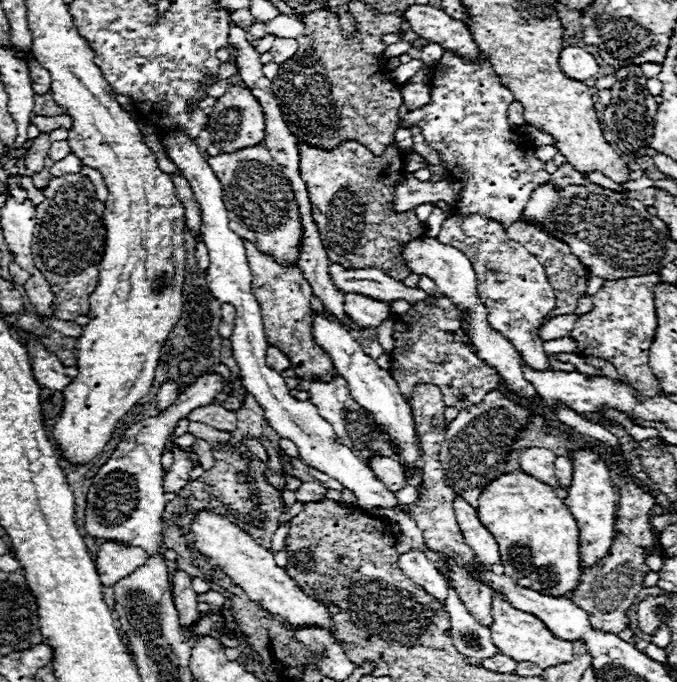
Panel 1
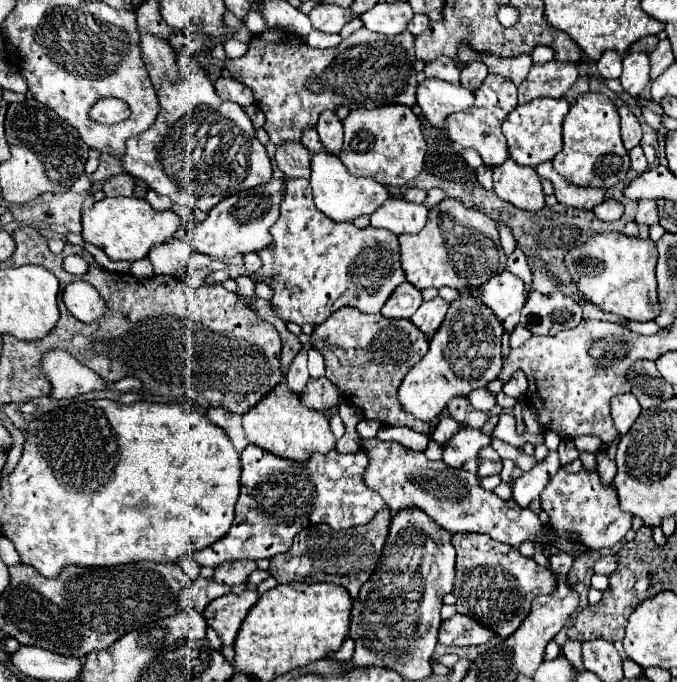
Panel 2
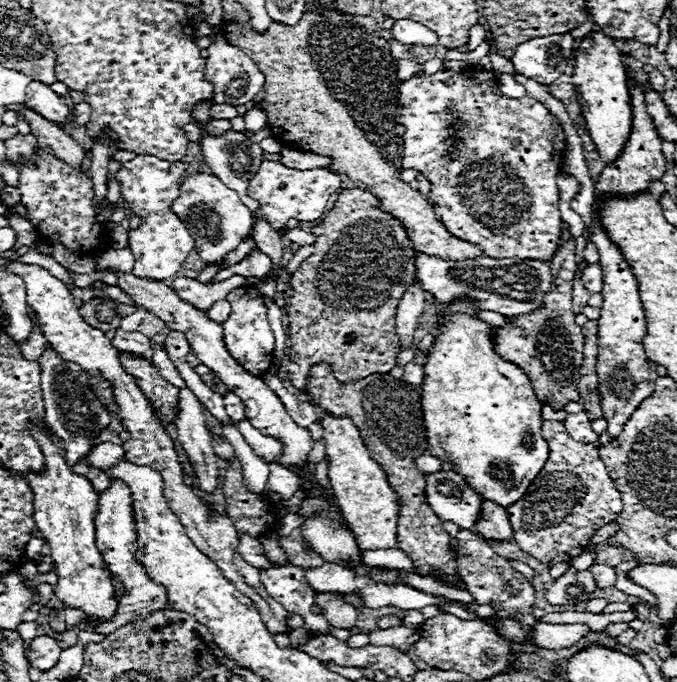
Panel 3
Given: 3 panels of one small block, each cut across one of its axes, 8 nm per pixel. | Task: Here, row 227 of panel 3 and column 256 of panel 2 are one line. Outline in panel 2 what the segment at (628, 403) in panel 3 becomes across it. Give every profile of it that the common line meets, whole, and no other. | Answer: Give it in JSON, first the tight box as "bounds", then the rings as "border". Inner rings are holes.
{"bounds":[204,590,260,646],"border":[[[244,590],[242,594],[220,596],[206,606],[204,616],[208,616],[208,626],[216,630],[224,646],[234,644],[240,624],[244,622],[248,610],[258,602],[258,598],[260,598],[258,592]]]}

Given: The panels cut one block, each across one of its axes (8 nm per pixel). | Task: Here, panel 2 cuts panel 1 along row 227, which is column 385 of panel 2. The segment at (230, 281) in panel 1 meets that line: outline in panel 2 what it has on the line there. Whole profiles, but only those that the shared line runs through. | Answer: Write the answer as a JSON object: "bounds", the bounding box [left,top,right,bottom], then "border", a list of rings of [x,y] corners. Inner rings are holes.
{"bounds":[370,198,428,236],"border":[[[388,198],[372,216],[370,224],[374,228],[386,228],[396,236],[408,232],[416,234],[426,224],[428,210],[422,204],[408,202],[404,198]]]}

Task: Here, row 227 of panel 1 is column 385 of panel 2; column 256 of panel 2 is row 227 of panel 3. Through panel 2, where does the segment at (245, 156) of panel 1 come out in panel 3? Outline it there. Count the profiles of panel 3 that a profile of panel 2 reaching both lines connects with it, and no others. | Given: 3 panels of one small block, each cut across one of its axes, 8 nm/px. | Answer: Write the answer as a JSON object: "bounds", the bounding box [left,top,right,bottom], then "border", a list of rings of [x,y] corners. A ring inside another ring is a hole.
{"bounds":[248,160,342,230],"border":[[[264,160],[248,186],[248,196],[260,204],[260,210],[256,210],[252,218],[254,222],[258,218],[264,218],[276,230],[284,228],[286,220],[290,218],[296,218],[300,222],[314,222],[324,214],[330,194],[336,194],[340,190],[340,184],[342,184],[340,174],[330,168],[296,170],[284,166],[282,162]]]}

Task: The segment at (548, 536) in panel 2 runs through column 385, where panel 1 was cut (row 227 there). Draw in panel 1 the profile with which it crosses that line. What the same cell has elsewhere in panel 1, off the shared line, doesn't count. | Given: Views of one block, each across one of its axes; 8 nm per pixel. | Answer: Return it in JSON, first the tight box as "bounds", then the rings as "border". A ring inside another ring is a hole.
{"bounds":[436,214,556,372],"border":[[[478,214],[450,216],[448,220],[444,220],[436,238],[442,244],[458,248],[460,252],[464,252],[464,256],[470,258],[480,282],[480,298],[488,308],[488,322],[492,324],[492,328],[504,332],[504,336],[512,340],[526,366],[542,372],[552,370],[548,364],[548,356],[542,350],[544,340],[536,332],[542,328],[542,318],[554,308],[556,296],[536,256],[532,256],[522,244],[510,240],[500,224]]]}

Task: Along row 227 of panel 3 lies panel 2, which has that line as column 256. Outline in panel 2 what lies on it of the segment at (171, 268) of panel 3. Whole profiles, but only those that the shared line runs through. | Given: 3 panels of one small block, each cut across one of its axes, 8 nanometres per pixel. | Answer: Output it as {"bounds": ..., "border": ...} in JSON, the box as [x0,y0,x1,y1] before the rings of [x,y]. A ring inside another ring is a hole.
{"bounds":[120,54,272,210],"border":[[[188,54],[176,56],[178,80],[162,80],[156,88],[156,96],[160,102],[160,112],[156,122],[142,132],[140,136],[128,138],[126,150],[120,156],[120,164],[126,174],[136,180],[142,180],[156,194],[172,198],[180,206],[210,210],[220,200],[234,192],[244,192],[258,184],[264,184],[272,178],[272,164],[266,154],[266,148],[254,140],[254,128],[244,112],[244,108],[218,108],[222,100],[216,94],[216,88],[208,76],[208,72]]]}

